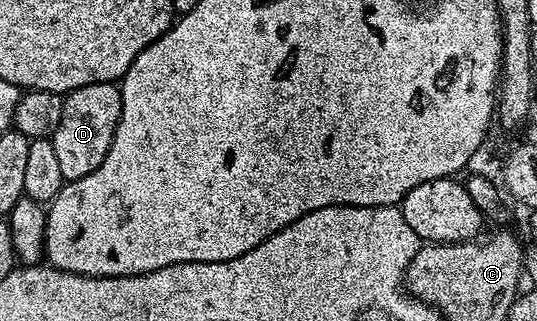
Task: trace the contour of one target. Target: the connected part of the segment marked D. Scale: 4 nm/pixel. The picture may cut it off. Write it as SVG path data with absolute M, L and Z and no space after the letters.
M114 82L80 86L63 99L60 126L56 126L52 137L63 181L84 178L84 174L92 174L104 162L120 122L121 109L122 90Z

